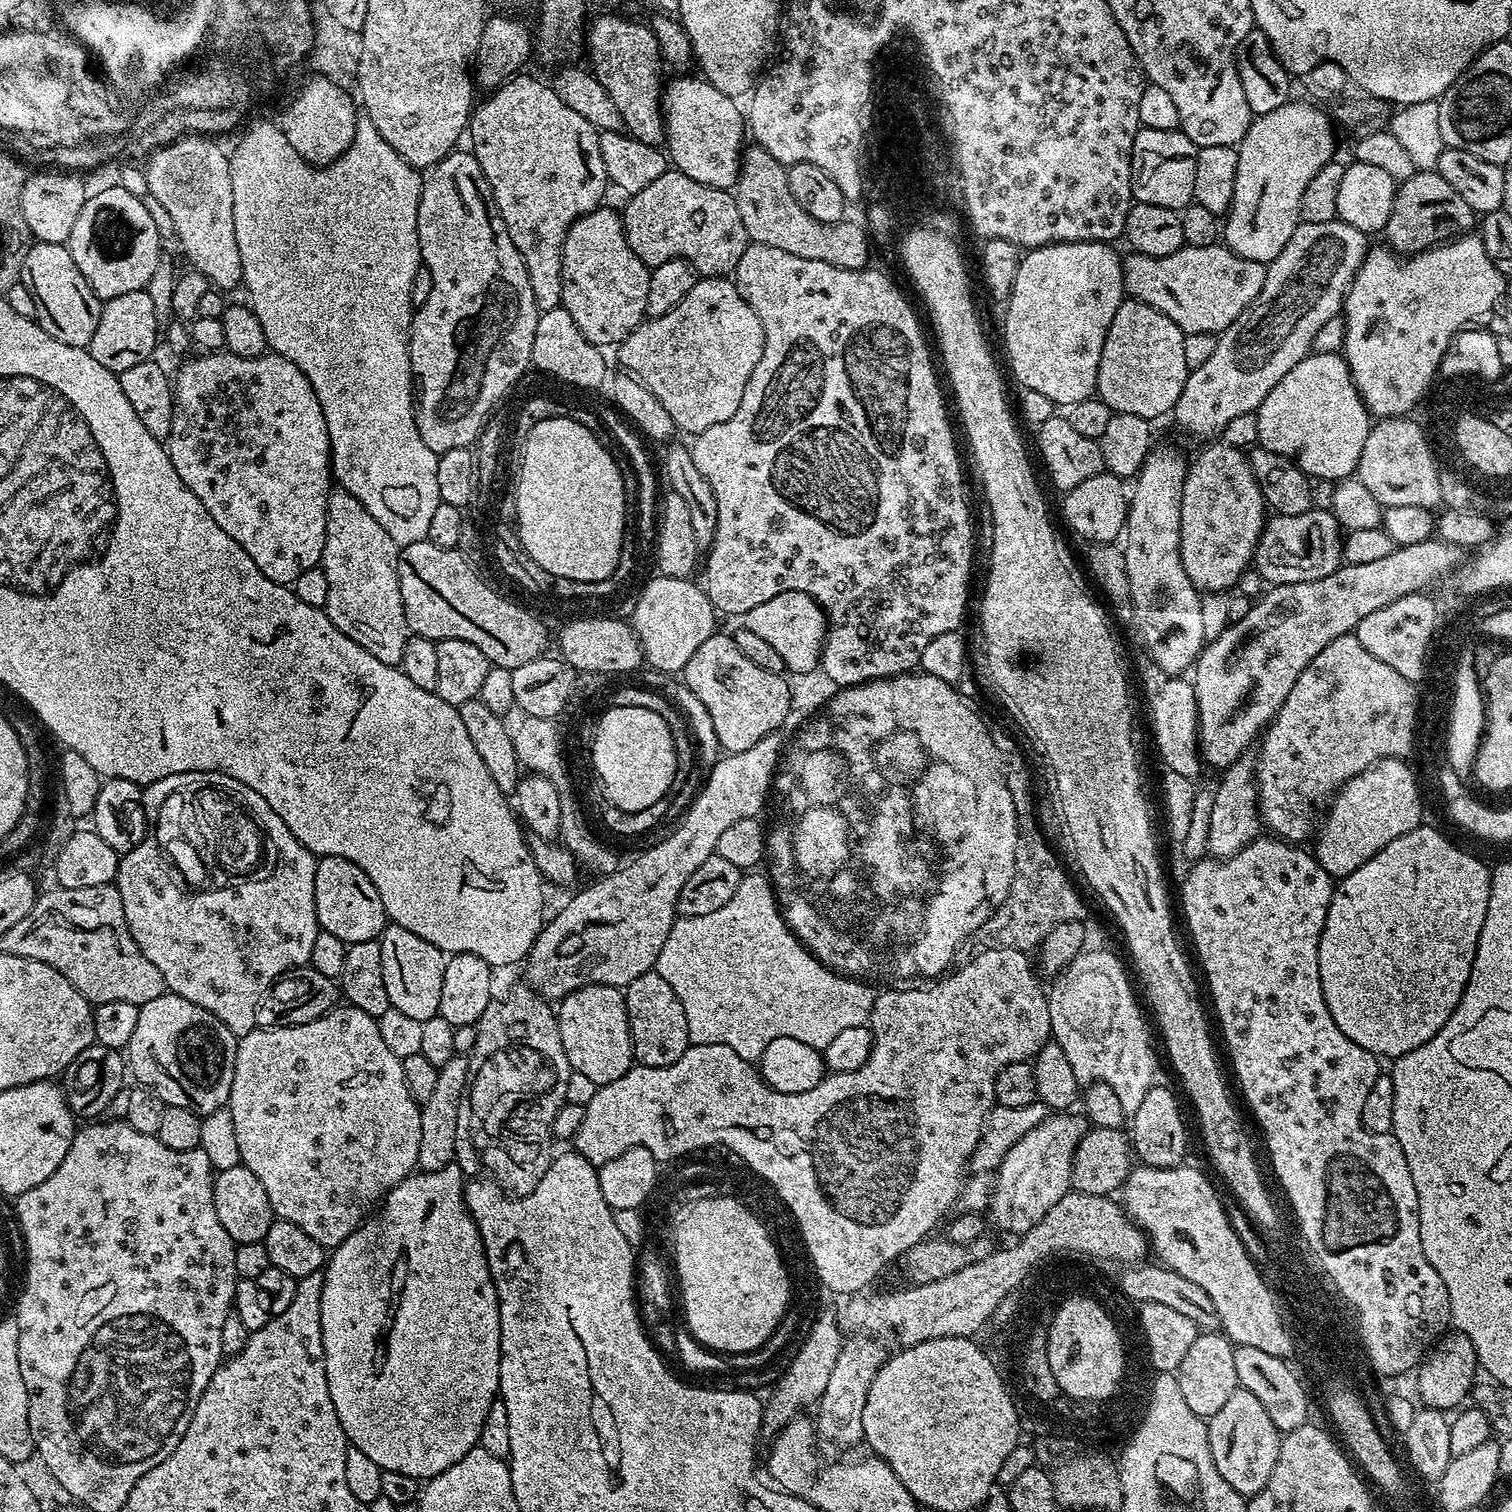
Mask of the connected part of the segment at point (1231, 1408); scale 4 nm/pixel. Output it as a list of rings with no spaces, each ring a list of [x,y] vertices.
[[[1237,1387],[1230,1399],[1218,1409],[1218,1414],[1207,1417],[1208,1441],[1210,1454],[1214,1458],[1214,1466],[1218,1466],[1218,1474],[1234,1486],[1234,1490],[1242,1497],[1257,1496],[1270,1482],[1270,1474],[1274,1471],[1274,1462],[1278,1462],[1278,1450],[1282,1433],[1270,1422],[1270,1414],[1266,1414],[1266,1406],[1250,1394],[1250,1390]]]

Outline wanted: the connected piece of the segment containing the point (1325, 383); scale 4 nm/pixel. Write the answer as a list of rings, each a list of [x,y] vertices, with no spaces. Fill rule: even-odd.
[[[1312,352],[1266,398],[1260,403],[1255,413],[1258,422],[1259,447],[1270,450],[1274,455],[1291,462],[1301,468],[1310,478],[1332,480],[1339,482],[1351,477],[1355,473],[1358,462],[1362,458],[1362,446],[1366,446],[1368,429],[1370,427],[1370,413],[1364,400],[1358,394],[1356,383],[1344,361],[1341,353],[1318,354]]]

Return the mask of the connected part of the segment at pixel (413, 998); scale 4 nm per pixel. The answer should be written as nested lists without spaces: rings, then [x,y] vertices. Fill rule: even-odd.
[[[389,923],[378,939],[382,950],[382,978],[386,981],[386,994],[390,994],[392,1007],[402,1010],[409,1018],[423,1021],[439,1016],[445,953],[426,942],[426,938],[418,938],[418,934],[410,934],[410,930],[394,923]]]

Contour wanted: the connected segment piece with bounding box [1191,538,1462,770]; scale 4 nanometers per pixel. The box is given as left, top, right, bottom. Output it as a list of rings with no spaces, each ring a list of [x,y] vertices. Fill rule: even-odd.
[[[1433,538],[1417,544],[1402,544],[1393,547],[1390,554],[1374,562],[1344,564],[1326,578],[1304,583],[1288,583],[1272,586],[1240,620],[1231,621],[1218,637],[1209,641],[1194,665],[1196,680],[1191,681],[1198,706],[1198,735],[1200,754],[1205,765],[1217,770],[1230,767],[1235,760],[1249,751],[1248,747],[1257,743],[1258,737],[1271,724],[1276,711],[1286,702],[1294,682],[1306,670],[1306,666],[1338,637],[1355,631],[1358,622],[1398,598],[1428,590],[1435,580],[1455,573],[1461,567],[1461,549],[1447,541]],[[1236,684],[1244,692],[1232,692]]]

